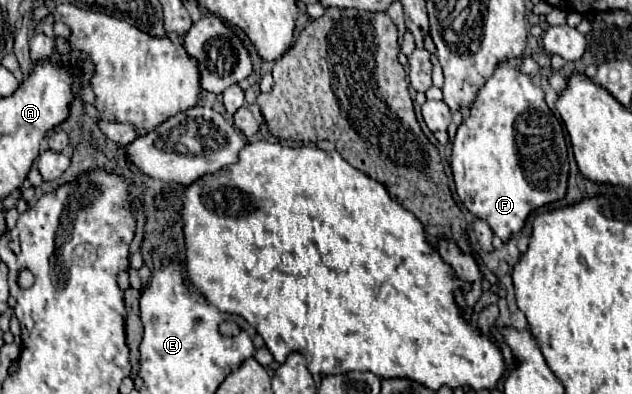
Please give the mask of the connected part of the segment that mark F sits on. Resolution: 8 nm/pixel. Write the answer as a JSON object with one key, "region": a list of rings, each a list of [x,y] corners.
{"region":[[[501,63],[497,67],[495,75],[489,77],[485,87],[479,91],[471,115],[459,125],[451,151],[451,169],[461,203],[473,215],[487,221],[491,231],[501,241],[507,241],[513,233],[519,233],[535,209],[565,197],[569,161],[563,127],[547,107],[543,89],[535,85],[531,77],[523,75],[513,63]]]}

